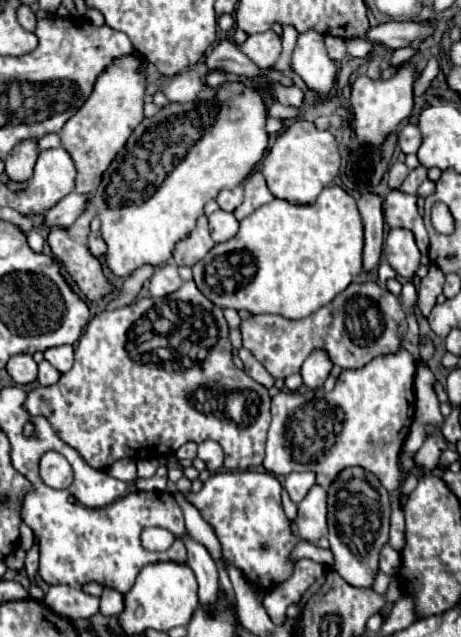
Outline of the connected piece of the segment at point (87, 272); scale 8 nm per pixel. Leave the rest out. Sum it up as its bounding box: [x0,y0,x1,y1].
[48,201,114,301]

